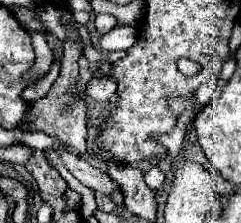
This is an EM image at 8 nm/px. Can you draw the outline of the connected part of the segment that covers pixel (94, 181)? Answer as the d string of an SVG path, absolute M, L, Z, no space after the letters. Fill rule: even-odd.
M60 148L60 154L62 154L62 160L66 164L66 168L74 174L74 178L78 178L84 186L96 190L96 192L102 192L102 194L112 194L112 192L118 192L120 186L108 176L104 174L102 170L90 166L88 162L80 160L76 154L70 154L68 150L62 150Z

